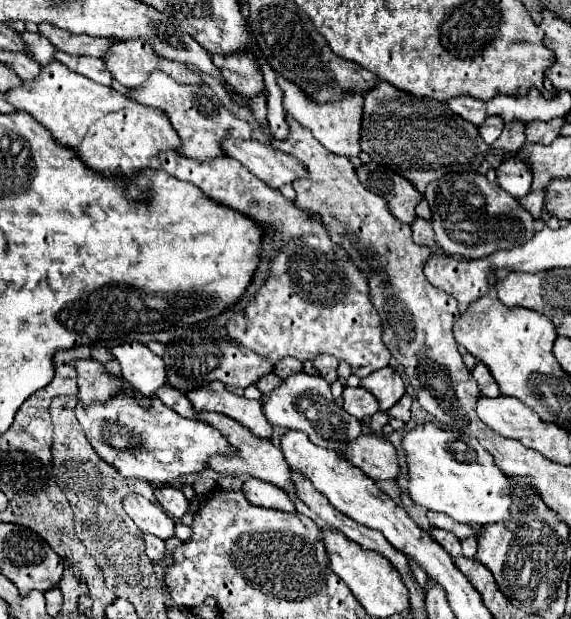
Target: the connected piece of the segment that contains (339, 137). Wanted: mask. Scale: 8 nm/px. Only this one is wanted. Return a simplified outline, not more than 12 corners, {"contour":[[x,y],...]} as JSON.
{"contour":[[283,75],[285,111],[331,153],[357,157],[363,95],[313,103]]}

